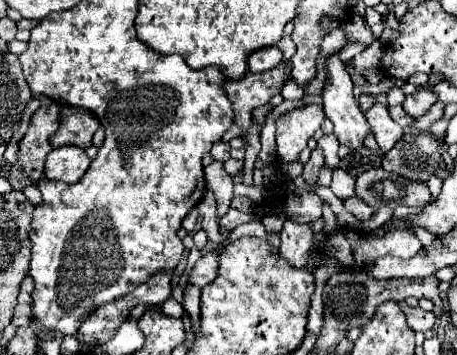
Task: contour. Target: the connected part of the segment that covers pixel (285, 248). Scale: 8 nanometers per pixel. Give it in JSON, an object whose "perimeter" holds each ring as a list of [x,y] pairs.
{"perimeter":[[[321,218],[313,224],[313,228],[307,224],[295,224],[291,220],[285,220],[285,226],[281,230],[279,256],[285,258],[291,266],[303,268],[307,264],[307,252],[313,246],[313,234],[317,230],[323,230]]]}

